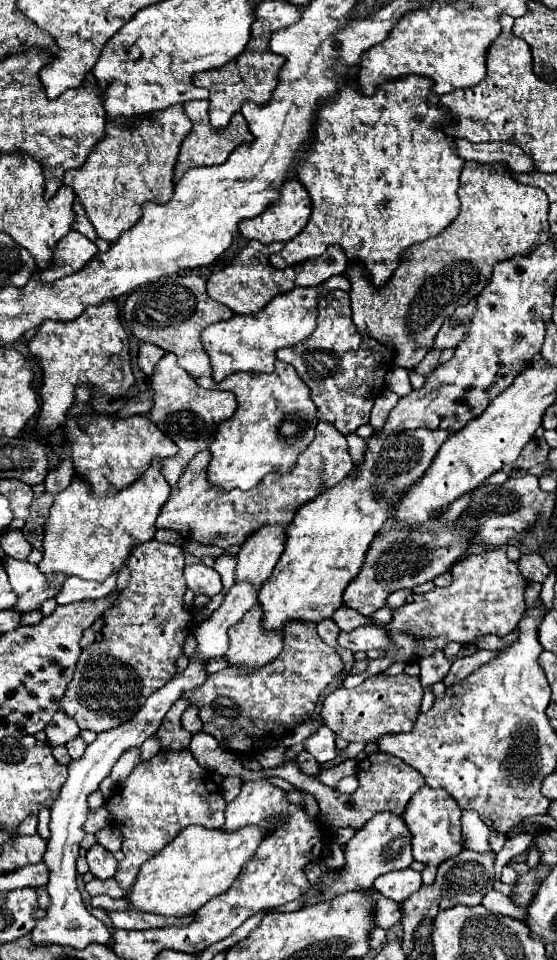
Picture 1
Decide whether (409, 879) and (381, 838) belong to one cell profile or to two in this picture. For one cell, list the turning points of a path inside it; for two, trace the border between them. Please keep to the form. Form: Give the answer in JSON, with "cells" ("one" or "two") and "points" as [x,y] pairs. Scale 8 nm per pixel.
{"cells":"two","points":[[372,890],[373,884],[379,876],[382,876],[383,874],[388,874],[389,872],[406,870],[407,868],[410,868]]}

